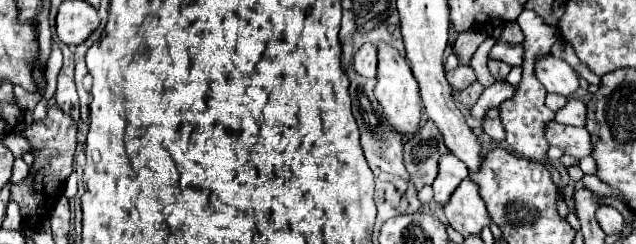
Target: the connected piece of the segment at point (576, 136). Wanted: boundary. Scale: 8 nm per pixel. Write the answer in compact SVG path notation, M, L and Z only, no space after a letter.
M547 122L545 124L545 138L547 138L549 146L561 148L563 154L573 156L577 160L591 154L591 140L589 140L589 132L585 128Z

